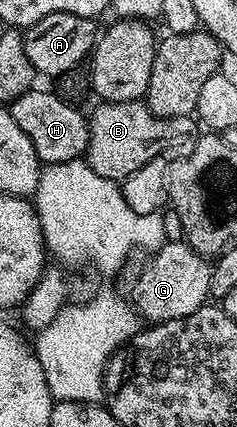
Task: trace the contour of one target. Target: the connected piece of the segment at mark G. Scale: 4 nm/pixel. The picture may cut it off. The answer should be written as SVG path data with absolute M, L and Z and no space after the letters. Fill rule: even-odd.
M185 240L165 242L149 258L150 266L144 267L134 282L132 297L134 309L147 323L180 320L184 316L192 316L192 312L207 305L210 298L211 263L203 255L197 254Z

